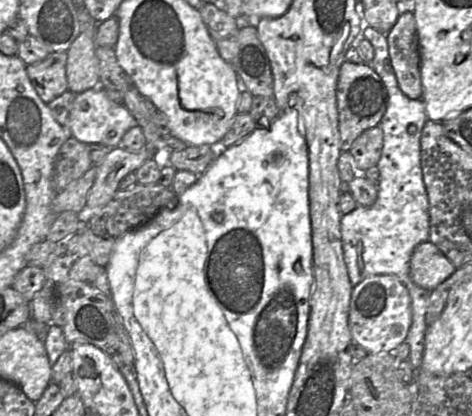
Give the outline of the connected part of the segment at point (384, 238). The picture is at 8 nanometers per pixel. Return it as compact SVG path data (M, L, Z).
M365 19L361 20L361 36L362 34L364 34L364 37L372 44L372 46L374 47L374 58L371 62L371 67L373 68L373 70L381 77L382 81L384 82L387 91L388 91L388 96L389 96L389 102L388 102L388 106L387 106L387 110L380 122L380 127L383 130L383 134L384 134L384 143L383 143L383 149L382 149L382 154L381 154L381 158L377 164L379 173L380 173L380 180L379 183L377 185L378 188L378 197L376 202L374 203L374 205L370 206L370 207L363 207L358 205L356 209L354 209L352 212L347 213L342 215L341 218L341 239L342 239L342 247L343 247L343 254L344 254L344 260L347 266L347 270L348 270L348 276L349 276L349 280L351 282L351 285L354 287L356 286L358 283L360 283L362 280L364 280L366 277L368 276L372 276L372 275L393 275L395 277L397 277L407 288L410 298L411 298L411 307L412 307L412 324L411 327L409 329L408 335L406 337L406 342L409 344L410 346L410 354L409 354L409 362L412 364L413 368L414 368L414 372L415 372L415 379L416 379L416 373L418 371L421 370L421 365L422 365L422 360L423 360L423 355L424 355L424 348L425 348L425 336L426 336L426 331L428 329L428 325L426 322L426 313L427 313L427 309L428 309L428 305L429 305L429 299L430 299L430 291L419 287L418 285L416 285L410 276L410 259L411 259L411 255L413 253L414 248L425 241L429 240L429 235L430 235L430 216L429 216L429 200L428 200L428 195L427 195L427 190L425 187L425 183L423 180L423 173L422 173L422 166L421 166L421 136L422 136L422 130L426 124L426 122L428 121L428 116L426 114L426 110L425 110L425 104L423 102L423 100L418 99L418 100L413 100L408 98L400 89L398 82L397 82L397 78L391 63L391 59L390 59L390 55L389 55L389 48L388 48L388 42L387 42L387 36L386 34L383 34L377 30L375 30L374 28L370 27L369 24L367 23L367 21Z

